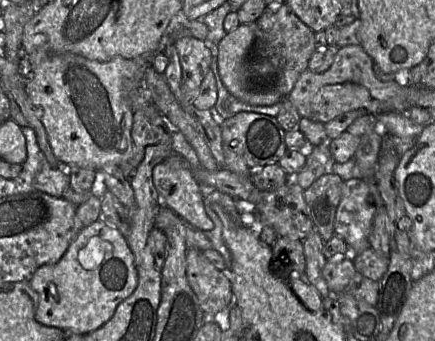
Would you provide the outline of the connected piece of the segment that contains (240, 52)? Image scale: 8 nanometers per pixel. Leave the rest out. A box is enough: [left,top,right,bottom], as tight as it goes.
[218,23,284,106]

